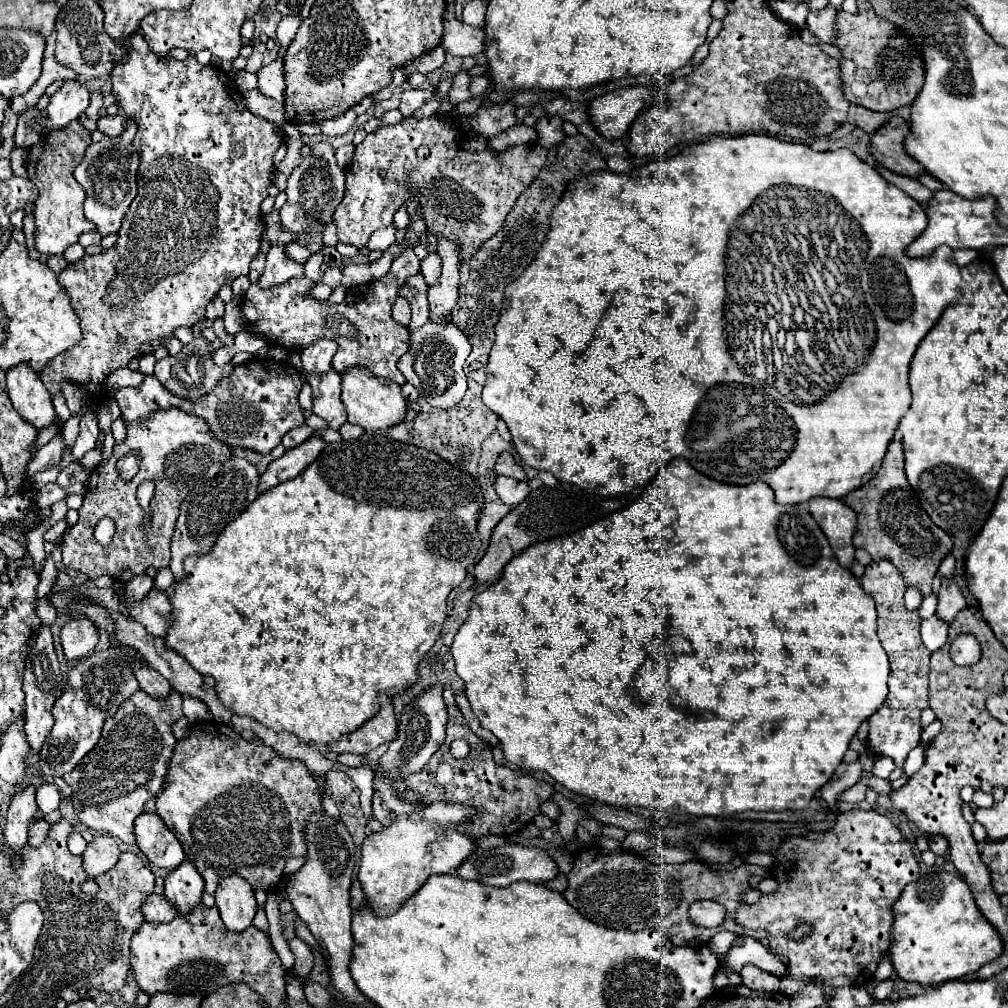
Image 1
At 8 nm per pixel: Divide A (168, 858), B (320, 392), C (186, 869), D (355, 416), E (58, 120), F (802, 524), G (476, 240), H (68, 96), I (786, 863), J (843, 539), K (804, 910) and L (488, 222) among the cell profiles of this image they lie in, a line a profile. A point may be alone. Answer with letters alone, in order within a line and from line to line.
A
B
C
D
E H
F
G L
I K
J

